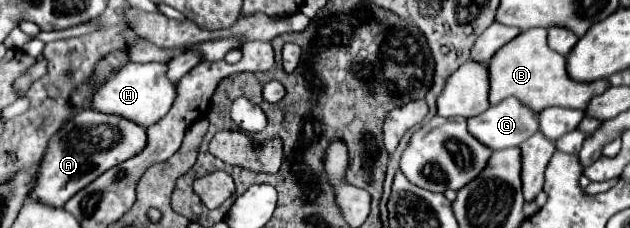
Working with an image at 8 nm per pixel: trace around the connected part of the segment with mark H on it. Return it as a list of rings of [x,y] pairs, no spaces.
[[[129,62],[95,92],[93,108],[97,112],[117,114],[127,120],[135,120],[137,124],[143,124],[147,128],[169,112],[169,108],[175,100],[175,92],[177,92],[177,84],[167,80],[167,64]]]

